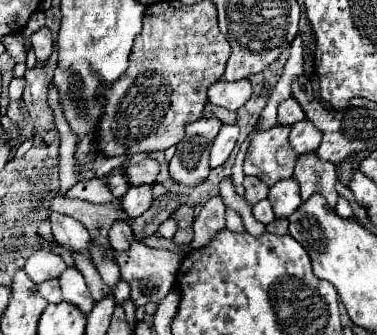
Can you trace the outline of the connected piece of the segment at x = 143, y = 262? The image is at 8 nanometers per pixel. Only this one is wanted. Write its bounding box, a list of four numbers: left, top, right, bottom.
[117,240,181,306]

